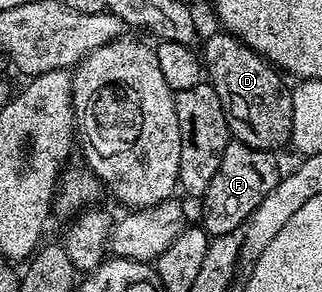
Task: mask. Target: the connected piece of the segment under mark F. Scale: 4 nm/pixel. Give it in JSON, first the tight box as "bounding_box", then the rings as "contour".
{"bounding_box":[200,140,283,238],"contour":[[[230,140],[229,146],[223,151],[223,159],[219,159],[219,171],[215,171],[215,179],[211,179],[200,202],[200,224],[210,238],[236,232],[259,207],[259,203],[283,176],[282,170],[277,170],[275,158],[272,152],[256,150],[244,142]]]}

